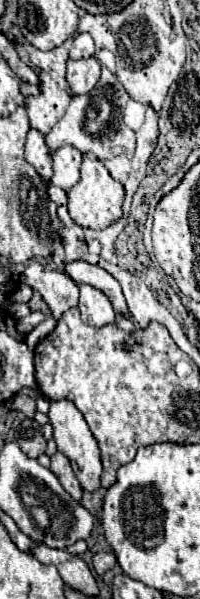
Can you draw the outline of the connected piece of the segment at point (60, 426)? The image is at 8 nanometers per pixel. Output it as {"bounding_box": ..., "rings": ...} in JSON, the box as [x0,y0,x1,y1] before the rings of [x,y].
{"bounding_box":[49,400,101,492],"rings":[[[57,400],[51,402],[51,410],[49,410],[49,420],[55,432],[55,442],[61,454],[65,454],[73,466],[73,472],[77,476],[77,480],[81,482],[83,490],[87,492],[95,492],[101,488],[101,454],[99,454],[99,446],[97,440],[93,438],[85,418],[81,416],[81,412],[75,408],[75,404],[69,404],[69,400]]]}

